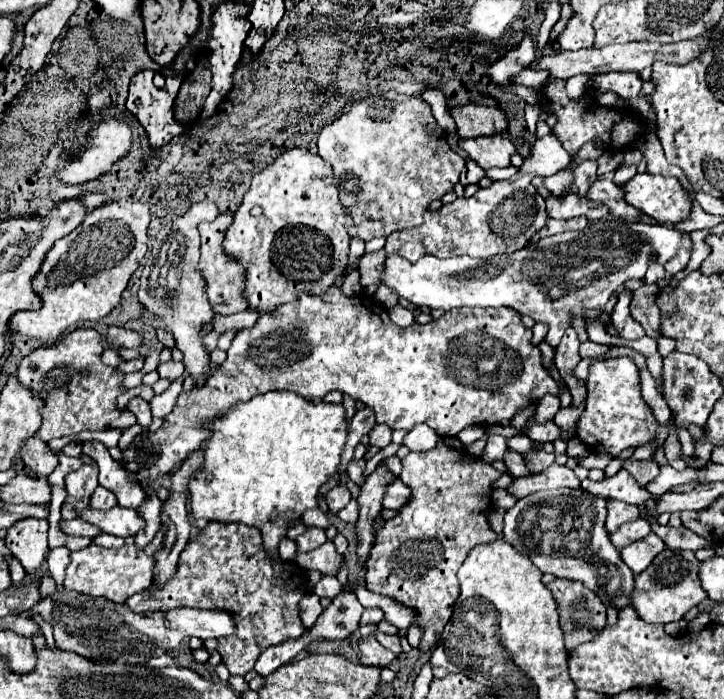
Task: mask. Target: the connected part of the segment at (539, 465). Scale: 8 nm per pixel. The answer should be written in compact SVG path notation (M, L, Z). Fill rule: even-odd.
M540 449L534 453L526 453L524 459L526 459L526 465L532 473L542 473L548 465L554 463L554 453L546 453L544 449Z

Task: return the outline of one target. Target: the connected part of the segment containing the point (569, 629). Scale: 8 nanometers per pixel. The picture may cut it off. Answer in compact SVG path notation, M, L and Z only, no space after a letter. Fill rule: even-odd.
M554 579L552 583L548 583L548 589L552 591L556 603L560 605L560 625L564 627L564 641L566 641L568 651L578 647L580 643L586 643L588 639L592 639L596 633L604 629L606 607L594 591L588 591L588 587L572 579Z

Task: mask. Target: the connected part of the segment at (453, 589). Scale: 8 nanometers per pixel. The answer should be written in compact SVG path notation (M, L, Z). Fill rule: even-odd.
M442 441L430 451L424 453L408 453L402 459L402 473L400 479L412 489L410 503L400 509L400 513L394 519L388 519L382 529L376 533L376 541L372 545L370 557L368 557L368 591L388 595L396 599L398 603L410 607L416 611L416 623L424 627L424 637L420 641L422 651L430 651L436 641L442 635L444 625L452 617L454 603L460 595L460 583L458 583L458 567L464 563L472 547L476 545L488 545L500 539L498 533L494 533L488 525L488 513L494 509L492 505L492 491L496 479L500 479L500 471L494 469L490 463L474 459L460 449L450 449Z

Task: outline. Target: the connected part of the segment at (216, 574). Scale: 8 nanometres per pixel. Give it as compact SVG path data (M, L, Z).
M208 523L202 533L198 533L194 539L190 539L188 547L180 555L180 567L172 581L168 581L168 587L160 587L160 591L154 589L144 589L142 593L132 595L126 601L126 607L134 613L144 613L144 611L156 611L156 609L174 609L174 607L196 607L196 609L226 609L234 613L236 619L236 635L228 639L220 639L218 653L222 655L222 663L230 671L230 675L240 675L244 677L248 671L254 669L254 663L258 655L272 645L280 645L282 641L296 639L304 633L304 625L298 615L298 601L302 595L308 593L306 587L306 571L300 569L294 563L270 563L268 555L264 553L262 547L262 537L260 529L256 527L246 527L242 523Z

